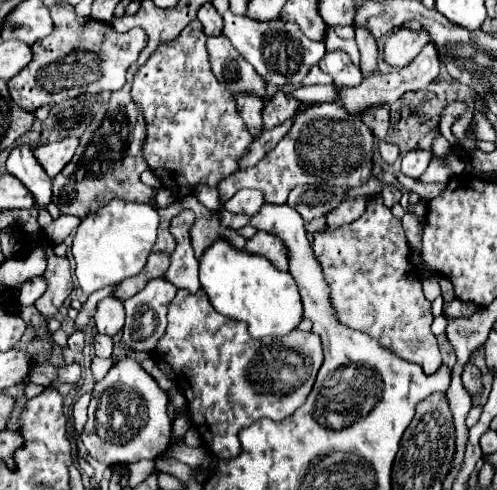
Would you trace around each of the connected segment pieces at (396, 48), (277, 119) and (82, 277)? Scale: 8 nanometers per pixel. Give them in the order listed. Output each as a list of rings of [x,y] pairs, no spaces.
[[[414,29],[394,31],[388,37],[388,41],[384,43],[382,59],[390,67],[406,67],[420,53],[420,49],[426,43],[428,43],[428,35],[424,35],[424,29],[420,29],[420,31],[414,31]]]
[[[282,91],[274,93],[274,95],[268,99],[268,103],[264,105],[264,109],[262,109],[262,121],[264,121],[264,123],[262,123],[262,129],[266,131],[266,129],[278,127],[278,125],[282,125],[284,121],[292,119],[292,117],[296,115],[298,107],[300,107],[300,101],[298,101],[298,99],[286,95],[286,93],[282,93]]]
[[[112,199],[108,205],[82,219],[72,243],[74,273],[82,291],[90,295],[106,285],[118,285],[120,281],[138,275],[156,243],[158,219],[160,217],[154,207],[122,199]]]

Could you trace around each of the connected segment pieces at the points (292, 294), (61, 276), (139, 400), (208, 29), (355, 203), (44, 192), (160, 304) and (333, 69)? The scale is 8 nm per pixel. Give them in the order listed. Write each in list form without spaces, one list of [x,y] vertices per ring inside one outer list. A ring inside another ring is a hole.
[[[216,241],[204,251],[200,259],[200,283],[218,313],[248,323],[252,339],[284,337],[302,321],[302,301],[292,275],[276,271],[260,255],[244,255],[244,251],[230,247],[226,241]]]
[[[44,243],[44,245],[46,245],[46,253],[48,253],[48,269],[44,273],[44,277],[48,281],[48,289],[36,301],[36,309],[44,317],[52,317],[72,291],[72,271],[70,271],[68,257],[56,257],[52,251],[52,245],[50,243]]]
[[[126,357],[116,361],[106,377],[96,383],[80,439],[96,461],[108,467],[130,465],[140,459],[158,459],[164,455],[170,445],[170,425],[168,395],[138,361]]]
[[[206,3],[198,11],[198,19],[204,25],[206,35],[220,35],[222,33],[222,17],[220,13],[212,7],[212,3]]]
[[[354,197],[354,199],[348,199],[348,201],[344,201],[344,203],[340,203],[340,207],[336,207],[334,211],[330,211],[328,215],[326,215],[326,227],[328,229],[336,229],[336,227],[340,227],[340,225],[346,225],[346,223],[352,223],[354,219],[358,219],[362,213],[364,213],[364,209],[366,209],[366,203],[364,203],[364,199],[360,199],[360,197]]]
[[[28,145],[12,149],[6,161],[6,171],[14,175],[18,181],[22,181],[22,185],[32,193],[38,207],[48,207],[52,199],[52,179],[40,167]]]
[[[152,279],[152,283],[148,283],[140,293],[136,293],[134,297],[124,301],[124,309],[126,309],[126,323],[122,329],[122,341],[138,353],[152,353],[156,351],[156,343],[164,337],[166,333],[166,313],[168,313],[168,305],[176,295],[176,287],[172,283],[168,283],[166,279]]]
[[[330,51],[330,53],[326,53],[326,57],[320,61],[320,69],[326,71],[334,79],[334,85],[356,87],[364,79],[364,75],[360,73],[358,65],[354,65],[348,59],[348,55],[344,55],[344,51]]]

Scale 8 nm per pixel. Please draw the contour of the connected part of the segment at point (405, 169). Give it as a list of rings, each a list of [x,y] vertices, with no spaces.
[[[424,149],[408,151],[408,153],[402,157],[401,171],[404,175],[412,177],[412,179],[418,179],[418,177],[426,171],[430,159],[432,159],[432,153],[430,153],[430,151],[424,151]]]

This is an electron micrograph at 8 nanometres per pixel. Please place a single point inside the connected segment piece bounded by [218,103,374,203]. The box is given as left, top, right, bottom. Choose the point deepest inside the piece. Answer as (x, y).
(326, 142)

